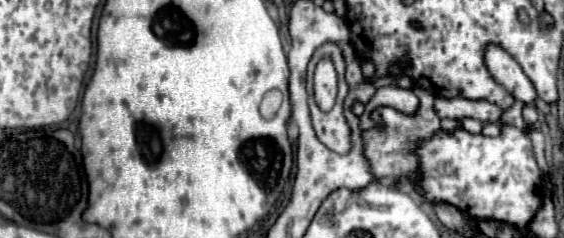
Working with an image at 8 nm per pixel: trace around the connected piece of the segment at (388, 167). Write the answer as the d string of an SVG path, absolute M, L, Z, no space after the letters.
M415 87L413 91L419 97L417 113L403 115L391 107L375 107L371 111L373 127L367 127L363 131L365 153L369 153L369 161L373 161L373 173L377 173L377 179L383 185L391 185L393 179L401 177L409 179L411 183L421 183L421 167L415 151L423 141L429 141L441 129L441 119L433 109L433 95L425 93L425 89L421 87Z

